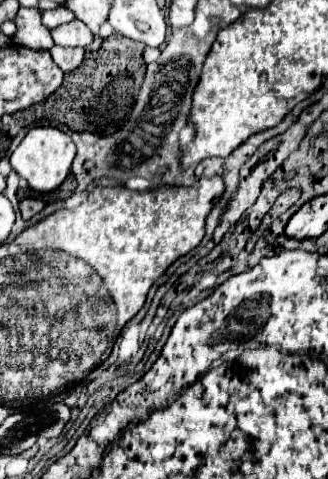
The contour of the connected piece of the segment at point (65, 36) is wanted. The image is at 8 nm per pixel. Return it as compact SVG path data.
M73 20L73 22L53 28L51 36L53 36L53 42L63 48L69 48L69 46L83 46L85 48L93 42L91 30L81 20Z

